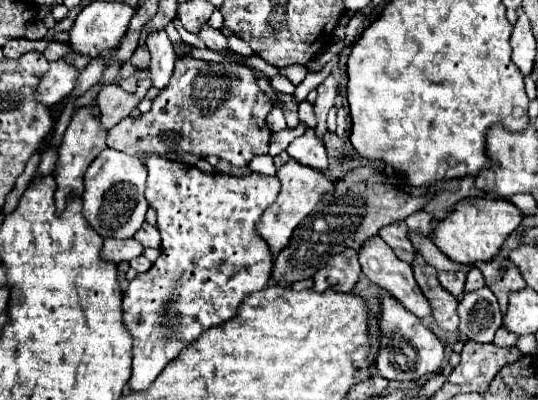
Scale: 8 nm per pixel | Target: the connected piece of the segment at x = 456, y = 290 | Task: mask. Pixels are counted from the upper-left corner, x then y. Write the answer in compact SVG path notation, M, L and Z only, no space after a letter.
M442 271L442 273L438 273L438 281L440 281L442 287L444 287L446 291L450 291L454 297L460 297L460 295L464 293L466 273L464 273L464 271L456 271L456 273Z

